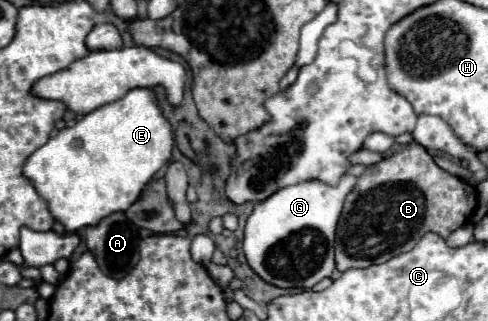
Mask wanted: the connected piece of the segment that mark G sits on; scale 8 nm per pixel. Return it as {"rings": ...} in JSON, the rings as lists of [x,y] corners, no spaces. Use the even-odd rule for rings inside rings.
{"rings":[[[344,174],[336,186],[308,180],[280,188],[254,206],[244,228],[244,254],[250,268],[268,284],[280,288],[312,288],[330,276],[334,264],[334,236],[344,198],[356,184],[356,176]]]}

